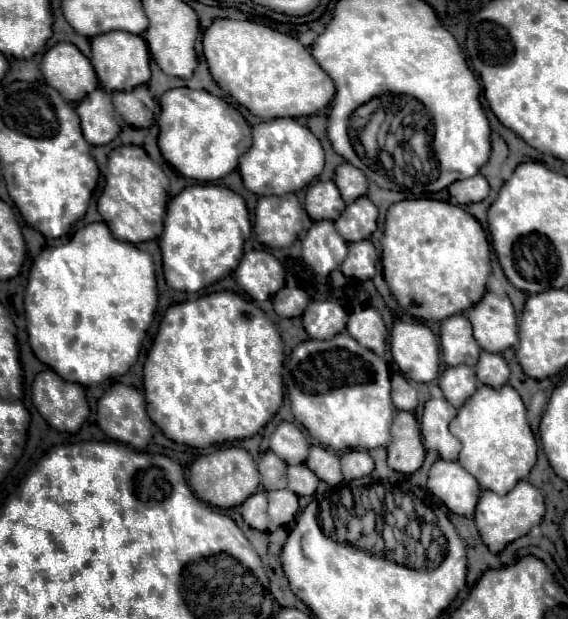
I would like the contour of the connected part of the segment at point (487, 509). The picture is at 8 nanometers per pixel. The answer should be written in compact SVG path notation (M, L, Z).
M519 480L517 486L503 496L499 496L491 490L485 490L483 496L479 498L479 504L477 504L477 510L475 510L475 524L477 524L477 530L481 534L483 544L493 554L499 554L513 540L525 536L531 530L531 526L539 524L543 514L545 514L545 500L543 500L541 490L531 486L527 480Z

